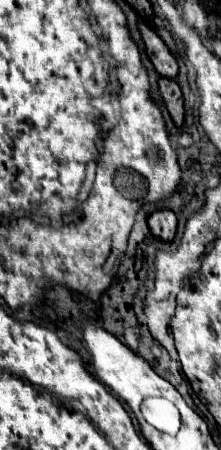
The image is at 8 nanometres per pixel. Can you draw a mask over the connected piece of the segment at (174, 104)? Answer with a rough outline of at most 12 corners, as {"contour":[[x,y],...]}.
{"contour":[[160,78],[164,98],[174,124],[184,124],[184,102],[174,80]]}

